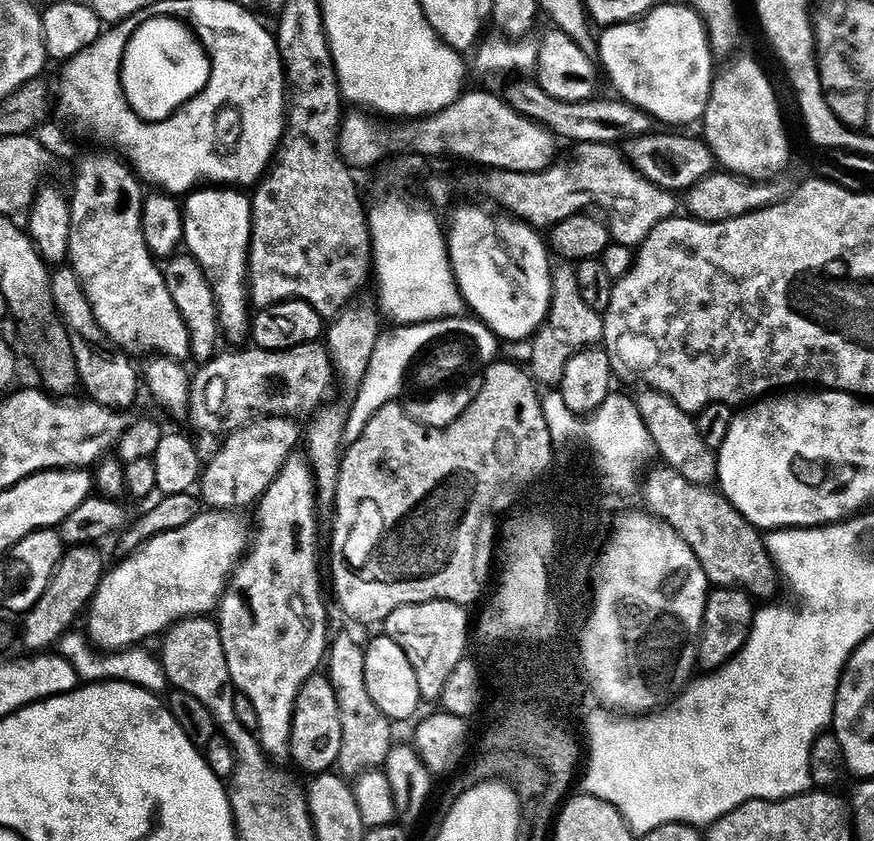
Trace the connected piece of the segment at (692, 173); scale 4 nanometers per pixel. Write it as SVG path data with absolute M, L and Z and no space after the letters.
M680 130L653 131L646 136L633 136L623 141L622 151L633 170L642 174L654 186L673 194L687 193L688 189L711 174L718 161L703 139L683 136Z

